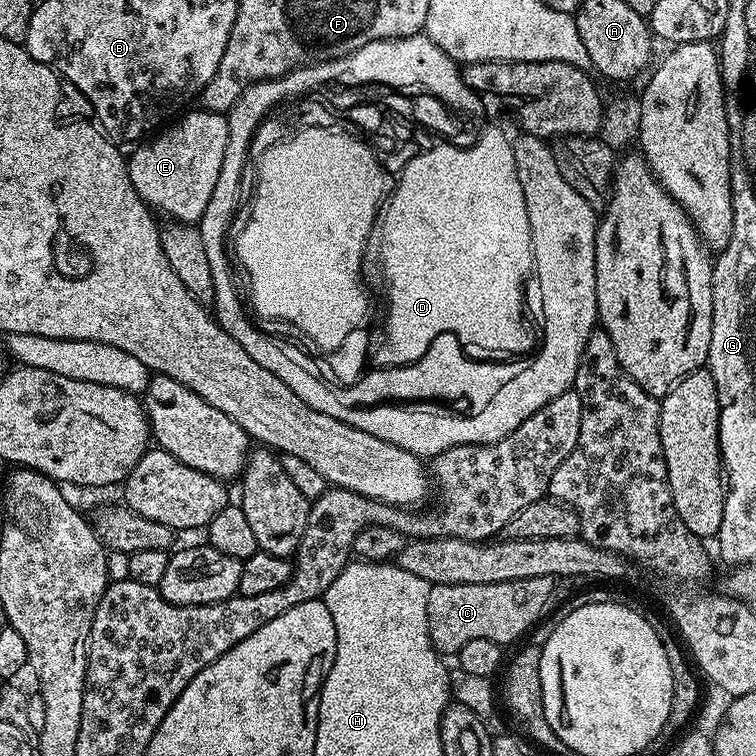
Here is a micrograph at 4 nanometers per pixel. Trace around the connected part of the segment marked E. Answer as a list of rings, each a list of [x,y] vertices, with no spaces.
[[[187,112],[172,122],[177,124],[169,123],[144,142],[149,144],[141,143],[141,148],[133,156],[129,155],[126,163],[134,190],[138,190],[149,208],[161,217],[168,216],[164,218],[169,221],[196,226],[202,218],[202,210],[206,210],[206,202],[210,202],[215,184],[218,183],[218,173],[222,171],[228,117],[223,112]]]

